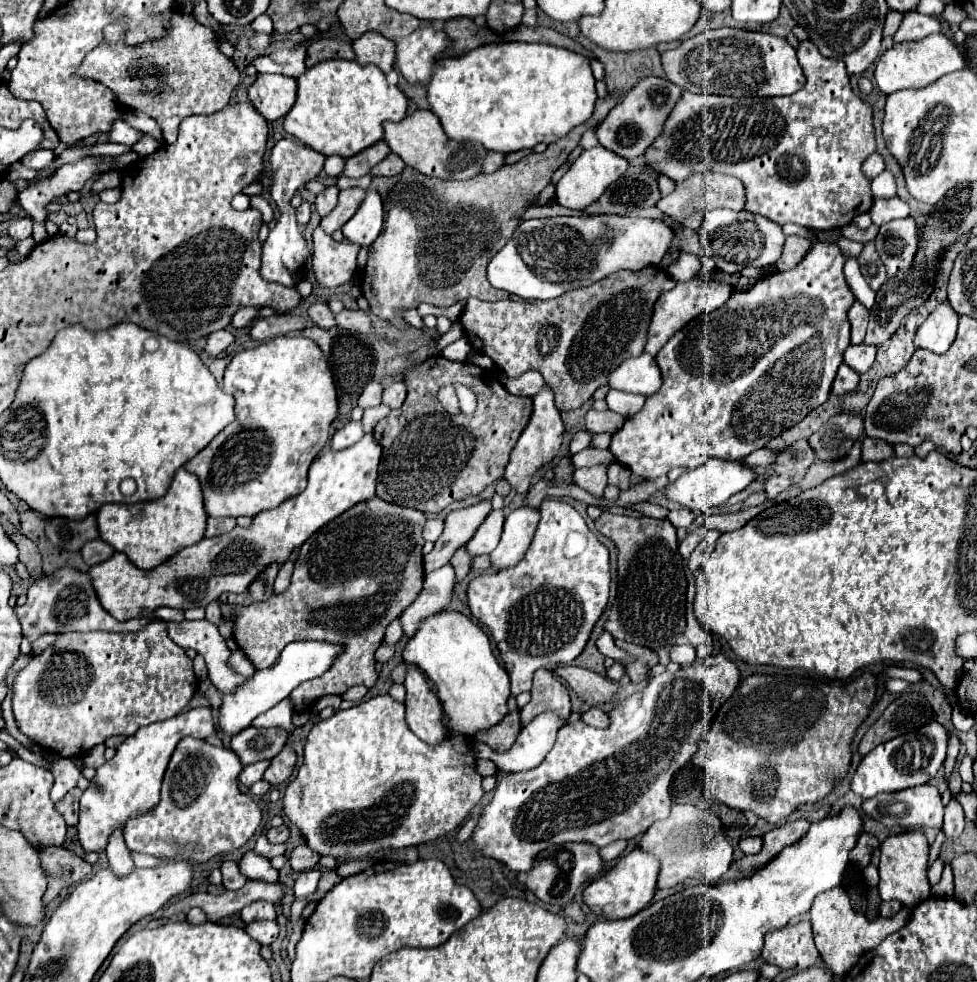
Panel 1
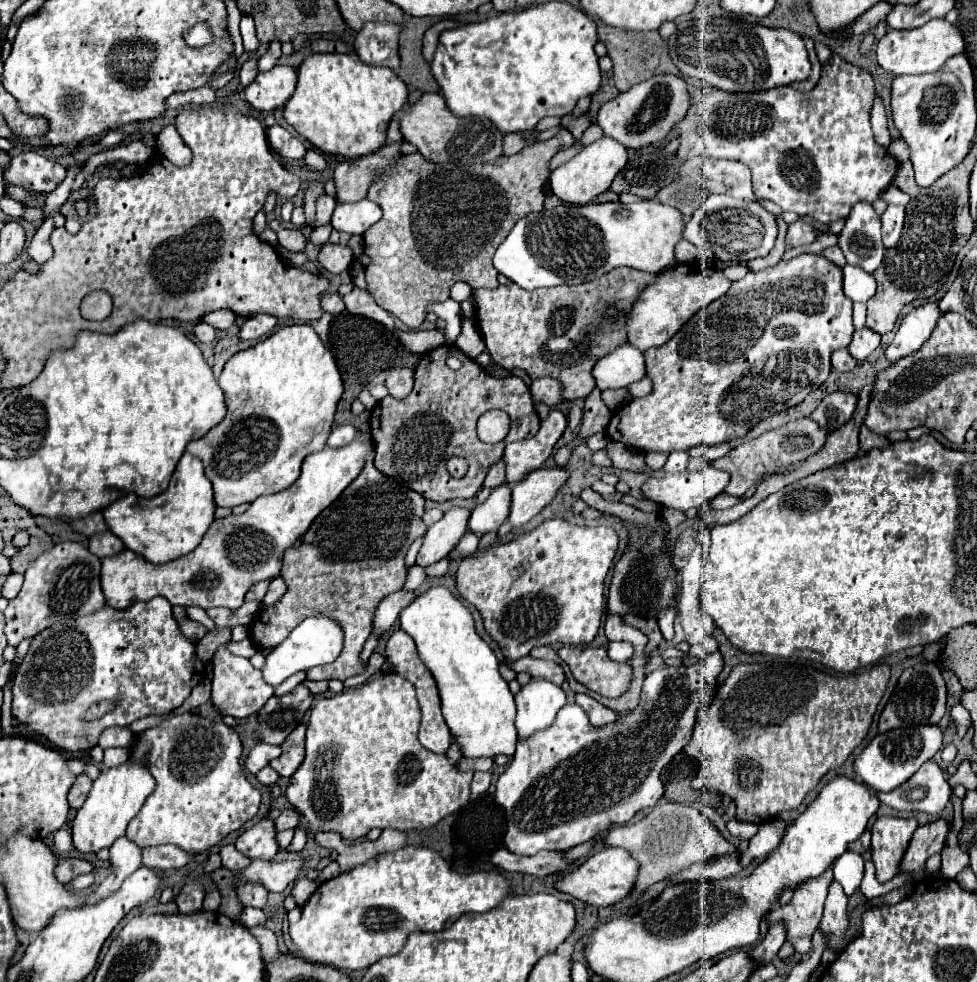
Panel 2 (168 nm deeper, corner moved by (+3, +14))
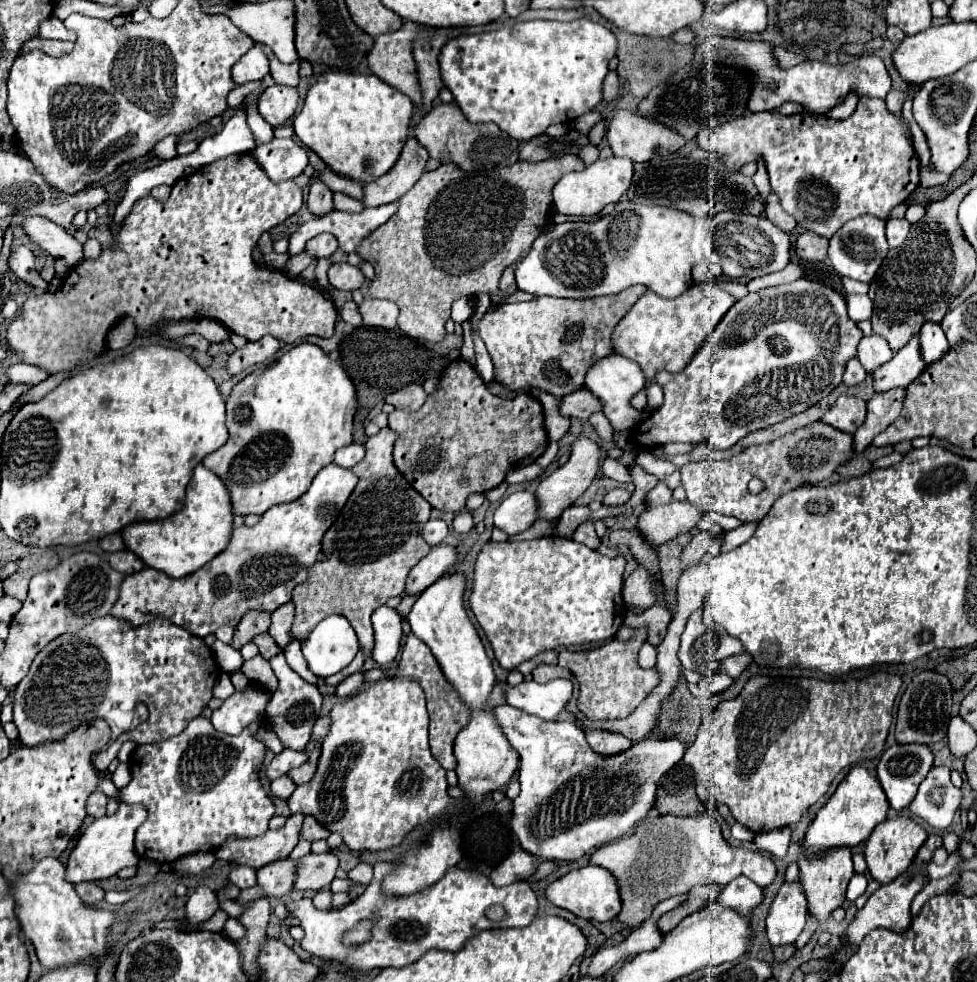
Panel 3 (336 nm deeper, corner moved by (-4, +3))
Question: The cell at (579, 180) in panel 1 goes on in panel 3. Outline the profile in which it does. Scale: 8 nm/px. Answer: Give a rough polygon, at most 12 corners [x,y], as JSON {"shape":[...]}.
{"shape":[[629,158],[597,160],[553,188],[559,214],[595,216],[619,202]]}

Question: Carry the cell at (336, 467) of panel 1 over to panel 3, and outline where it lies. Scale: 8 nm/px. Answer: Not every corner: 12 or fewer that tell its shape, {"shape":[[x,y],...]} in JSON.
{"shape":[[357,478],[235,528],[197,572],[125,576],[111,616],[205,638],[277,610],[307,580]]}

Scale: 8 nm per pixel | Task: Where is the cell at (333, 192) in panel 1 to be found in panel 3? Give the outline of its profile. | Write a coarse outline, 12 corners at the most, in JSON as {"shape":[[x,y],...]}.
{"shape":[[329,234],[311,238],[305,252],[315,258],[329,258],[338,242]]}

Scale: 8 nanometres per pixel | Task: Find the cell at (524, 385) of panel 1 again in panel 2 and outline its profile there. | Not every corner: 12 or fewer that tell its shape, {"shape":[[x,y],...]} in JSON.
{"shape":[[548,377],[530,385],[534,401],[548,407],[558,405],[560,383]]}

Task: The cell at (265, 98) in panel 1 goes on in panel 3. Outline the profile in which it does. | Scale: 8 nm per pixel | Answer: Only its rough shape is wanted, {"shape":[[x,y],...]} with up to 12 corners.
{"shape":[[275,84],[257,110],[277,128],[295,114],[297,88]]}

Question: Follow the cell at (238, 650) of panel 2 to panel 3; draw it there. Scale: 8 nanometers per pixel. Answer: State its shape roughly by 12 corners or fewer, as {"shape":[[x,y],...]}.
{"shape":[[217,640],[213,644],[223,672],[243,666],[239,650]]}

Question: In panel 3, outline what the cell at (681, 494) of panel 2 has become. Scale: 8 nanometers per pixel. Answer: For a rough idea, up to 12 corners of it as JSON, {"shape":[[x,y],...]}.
{"shape":[[691,502],[647,508],[637,528],[661,546],[689,532],[703,512]]}

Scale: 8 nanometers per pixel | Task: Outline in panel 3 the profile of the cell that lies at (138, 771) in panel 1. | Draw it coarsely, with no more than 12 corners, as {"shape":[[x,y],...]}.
{"shape":[[121,802],[71,850],[65,880],[97,882],[137,866],[143,806]]}

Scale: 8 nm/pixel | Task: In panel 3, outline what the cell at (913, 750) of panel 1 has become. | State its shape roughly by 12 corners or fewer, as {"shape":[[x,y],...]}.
{"shape":[[923,744],[883,752],[877,778],[905,810],[933,766]]}

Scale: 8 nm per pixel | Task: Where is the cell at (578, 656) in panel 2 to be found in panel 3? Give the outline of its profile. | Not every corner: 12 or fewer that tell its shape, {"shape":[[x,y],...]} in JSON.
{"shape":[[647,628],[623,642],[561,650],[589,720],[627,718],[659,684],[637,654]]}

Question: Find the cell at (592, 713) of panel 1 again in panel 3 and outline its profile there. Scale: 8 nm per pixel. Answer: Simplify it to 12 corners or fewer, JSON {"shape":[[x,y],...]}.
{"shape":[[585,732],[587,742],[601,756],[631,748],[627,740],[613,732]]}

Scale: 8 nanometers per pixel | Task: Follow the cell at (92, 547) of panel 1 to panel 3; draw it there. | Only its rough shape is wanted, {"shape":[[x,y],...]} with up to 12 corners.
{"shape":[[129,550],[109,554],[109,564],[121,574],[145,568]]}

